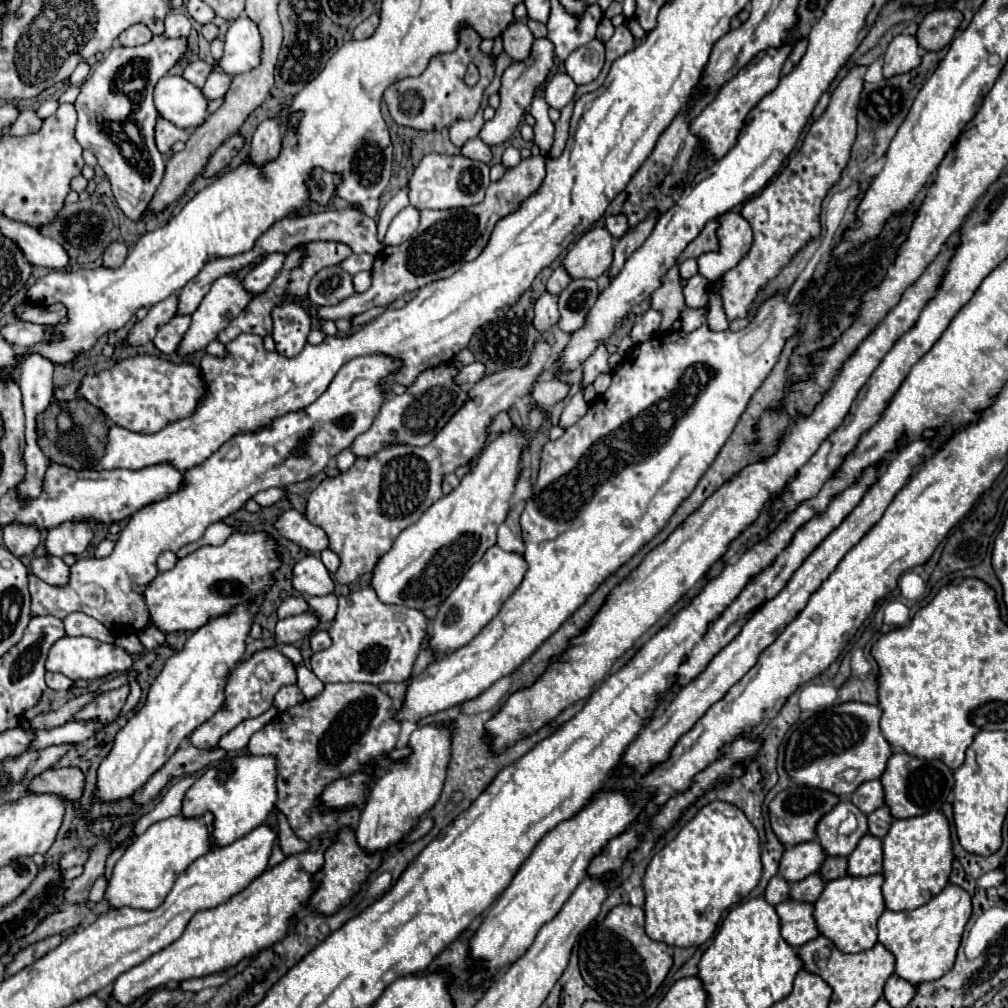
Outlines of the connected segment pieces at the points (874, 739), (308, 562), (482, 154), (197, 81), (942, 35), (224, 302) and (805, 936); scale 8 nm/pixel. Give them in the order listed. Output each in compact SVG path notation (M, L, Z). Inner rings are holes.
M844 702L844 704L830 706L826 710L812 714L808 720L796 724L796 728L792 730L792 734L786 742L784 770L786 770L788 778L800 786L828 790L828 792L836 794L840 800L844 800L848 794L852 794L862 782L880 778L888 758L892 756L892 748L888 746L888 742L884 742L878 722L880 722L880 708L872 706L872 704L864 704L864 702Z
M312 554L296 562L292 570L292 586L296 592L308 596L326 596L334 590L330 572L324 568L320 558Z
M472 138L472 140L468 140L468 142L460 148L460 154L462 154L462 156L468 156L468 158L472 158L472 160L486 162L486 164L492 160L492 152L490 152L490 148L488 148L480 138Z
M196 60L196 62L188 62L188 66L184 68L184 72L182 72L182 76L188 80L188 82L192 82L194 86L204 86L204 82L206 82L206 78L208 78L208 74L212 72L212 66L210 64L206 64L206 62L202 62L202 60Z
M954 8L934 10L922 20L916 32L916 38L920 46L926 50L932 50L932 52L942 50L946 44L952 42L954 32L958 30L960 22L962 22L962 12Z
M224 274L224 276L216 278L216 280L212 282L210 292L204 296L204 300L200 302L200 306L194 310L190 328L188 328L186 334L182 336L176 352L178 352L180 356L188 356L188 354L194 354L194 352L206 348L212 340L216 340L218 332L224 330L224 328L244 310L244 306L246 306L254 296L256 296L256 294L248 292L248 290L242 286L242 282L238 280L236 274Z
M790 900L774 906L774 910L780 918L780 934L792 948L806 944L820 934L812 918L812 904Z

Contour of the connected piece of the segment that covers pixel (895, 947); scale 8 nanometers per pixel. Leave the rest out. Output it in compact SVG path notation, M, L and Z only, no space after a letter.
M948 884L938 896L934 896L928 904L916 910L904 912L882 912L878 920L878 942L894 954L896 974L918 986L922 982L930 982L942 978L956 960L956 950L962 940L964 926L972 914L970 894L954 884Z

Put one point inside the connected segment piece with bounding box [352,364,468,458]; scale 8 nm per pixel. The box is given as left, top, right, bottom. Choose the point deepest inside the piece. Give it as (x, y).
(414, 418)

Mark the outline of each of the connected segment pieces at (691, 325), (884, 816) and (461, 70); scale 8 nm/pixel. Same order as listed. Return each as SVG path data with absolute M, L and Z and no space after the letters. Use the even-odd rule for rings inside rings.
M700 308L700 310L682 310L680 320L682 320L682 328L684 328L686 332L688 332L688 330L696 330L700 324L706 322L704 308Z
M886 806L868 814L868 832L876 838L884 838L890 824L892 824L892 816L890 816L890 810Z
M466 28L460 34L460 46L452 54L438 54L430 60L428 68L420 76L394 82L384 92L384 102L390 110L390 116L398 124L416 130L442 130L456 120L472 118L482 102L484 88L494 78L494 60L488 54L480 52L480 42L482 38L472 28ZM470 62L474 62L480 72L480 80L476 86L466 86L464 82L464 74Z

